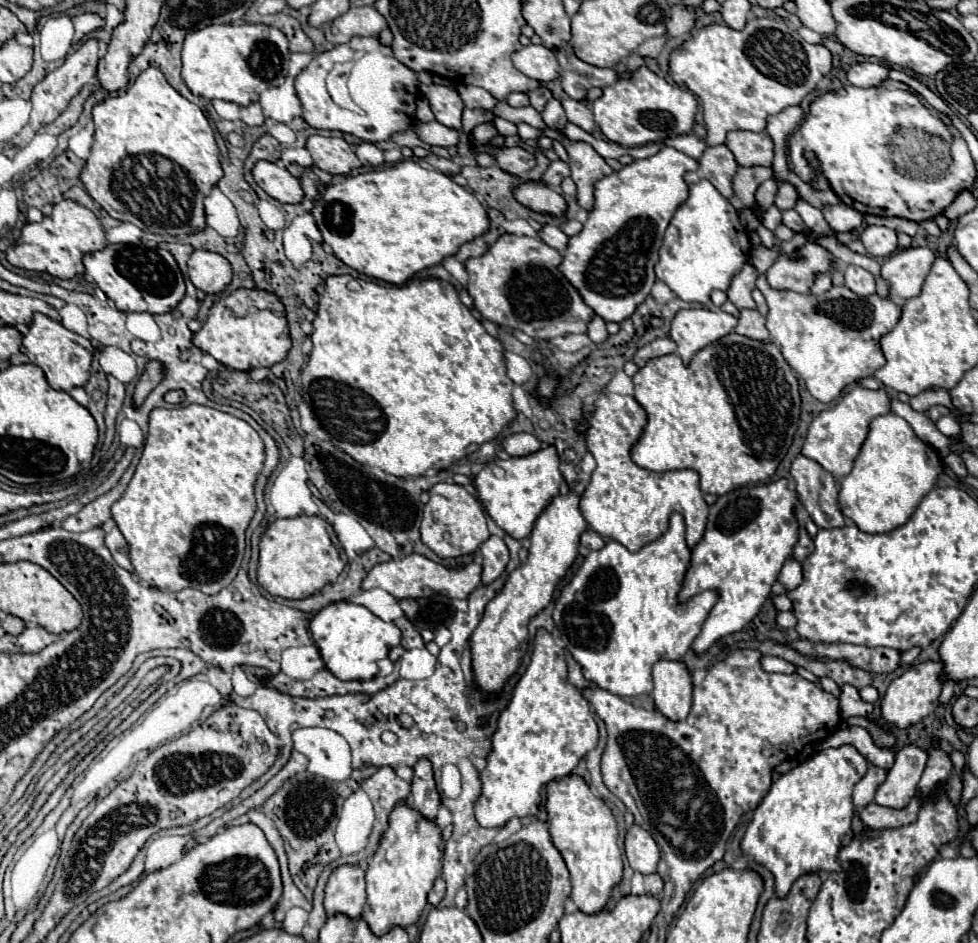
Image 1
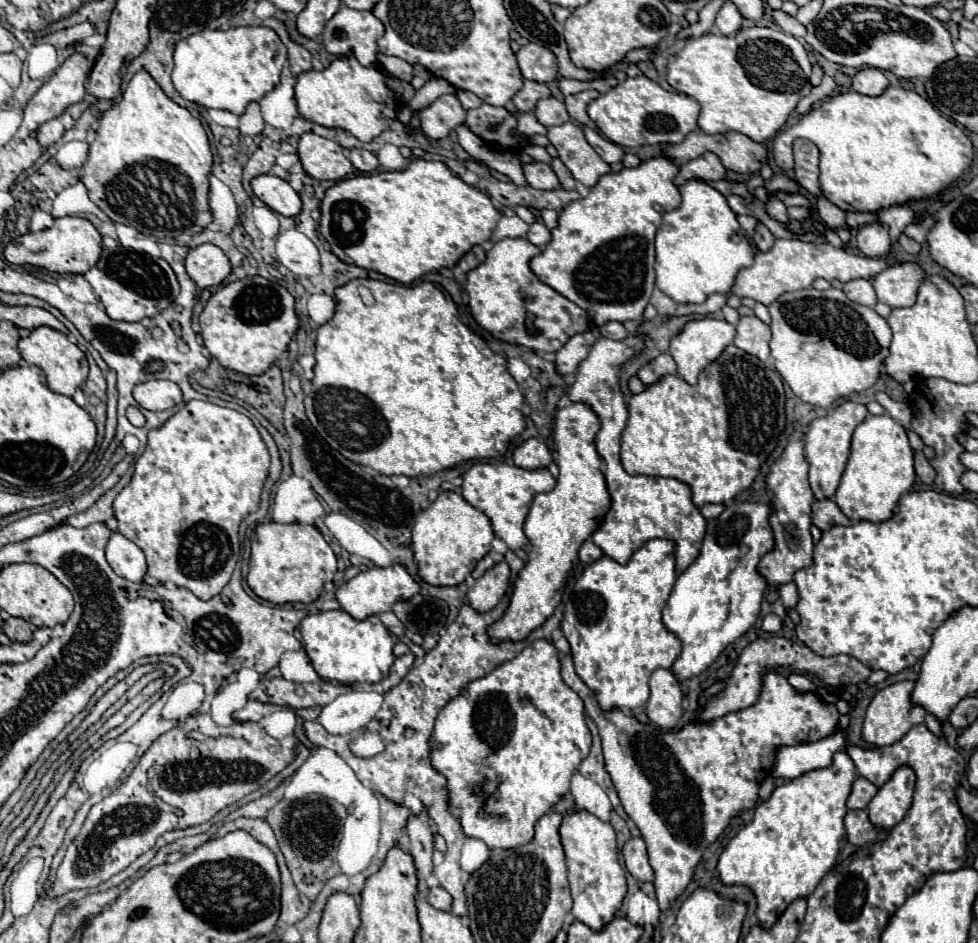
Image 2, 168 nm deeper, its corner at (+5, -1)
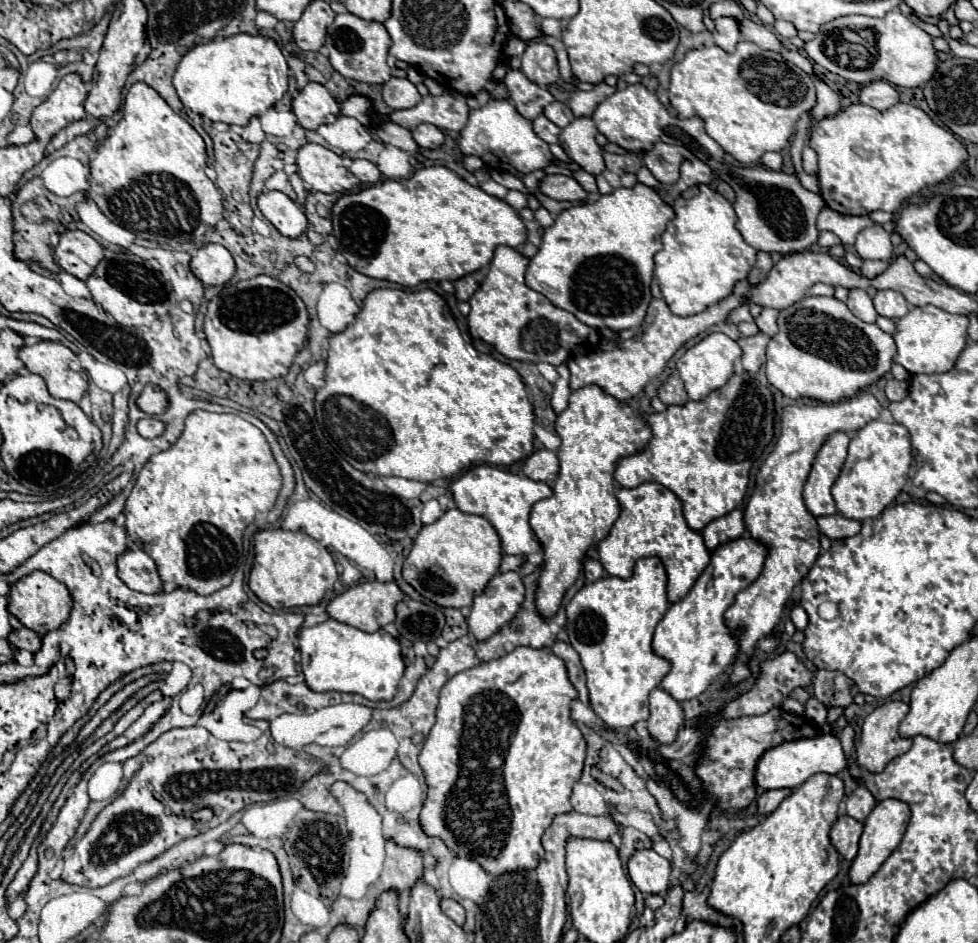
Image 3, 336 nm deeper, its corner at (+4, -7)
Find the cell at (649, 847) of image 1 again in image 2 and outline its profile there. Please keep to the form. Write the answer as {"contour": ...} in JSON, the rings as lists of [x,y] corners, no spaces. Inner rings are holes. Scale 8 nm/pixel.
{"contour":[[[630,838],[624,848],[622,848],[624,864],[626,870],[640,882],[652,882],[654,872],[648,864],[648,854],[646,854],[646,844],[642,838]]]}

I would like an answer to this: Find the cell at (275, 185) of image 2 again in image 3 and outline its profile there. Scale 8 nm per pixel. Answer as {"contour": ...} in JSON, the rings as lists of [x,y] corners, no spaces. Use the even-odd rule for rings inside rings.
{"contour":[[[265,192],[257,200],[263,216],[287,238],[299,238],[307,232],[307,218],[301,208],[283,192]]]}

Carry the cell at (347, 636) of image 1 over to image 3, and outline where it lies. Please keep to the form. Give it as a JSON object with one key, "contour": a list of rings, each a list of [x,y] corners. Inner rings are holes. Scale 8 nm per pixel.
{"contour":[[[331,618],[325,620],[323,624],[301,628],[299,650],[301,650],[301,670],[305,676],[305,684],[313,692],[335,690],[335,692],[361,694],[373,702],[391,700],[405,672],[401,646],[397,638],[393,638],[385,630],[369,634]]]}

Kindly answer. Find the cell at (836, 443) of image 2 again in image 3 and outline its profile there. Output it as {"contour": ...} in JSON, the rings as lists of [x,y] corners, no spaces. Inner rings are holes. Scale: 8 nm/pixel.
{"contour":[[[835,432],[823,444],[823,448],[819,450],[813,462],[813,468],[803,488],[803,498],[809,514],[815,518],[837,512],[831,496],[831,486],[837,480],[841,466],[847,458],[847,444],[849,444],[849,436],[843,432]]]}

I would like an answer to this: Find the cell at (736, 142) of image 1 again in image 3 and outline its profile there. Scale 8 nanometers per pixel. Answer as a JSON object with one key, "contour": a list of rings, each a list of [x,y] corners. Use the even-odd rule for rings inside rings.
{"contour":[[[657,142],[653,150],[643,152],[641,158],[643,158],[643,164],[653,172],[653,176],[659,182],[671,186],[679,178],[679,166],[687,158],[687,148]]]}

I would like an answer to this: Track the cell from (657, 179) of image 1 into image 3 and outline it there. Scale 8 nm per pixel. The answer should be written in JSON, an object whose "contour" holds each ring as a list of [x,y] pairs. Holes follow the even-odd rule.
{"contour":[[[635,184],[633,188],[615,188],[613,194],[601,196],[597,202],[585,202],[563,210],[555,218],[555,224],[545,228],[541,246],[527,266],[525,284],[543,294],[553,306],[571,312],[577,320],[595,330],[637,330],[651,302],[649,286],[653,278],[653,256],[663,248],[661,234],[671,218],[673,208],[667,206],[661,196],[645,184]]]}

